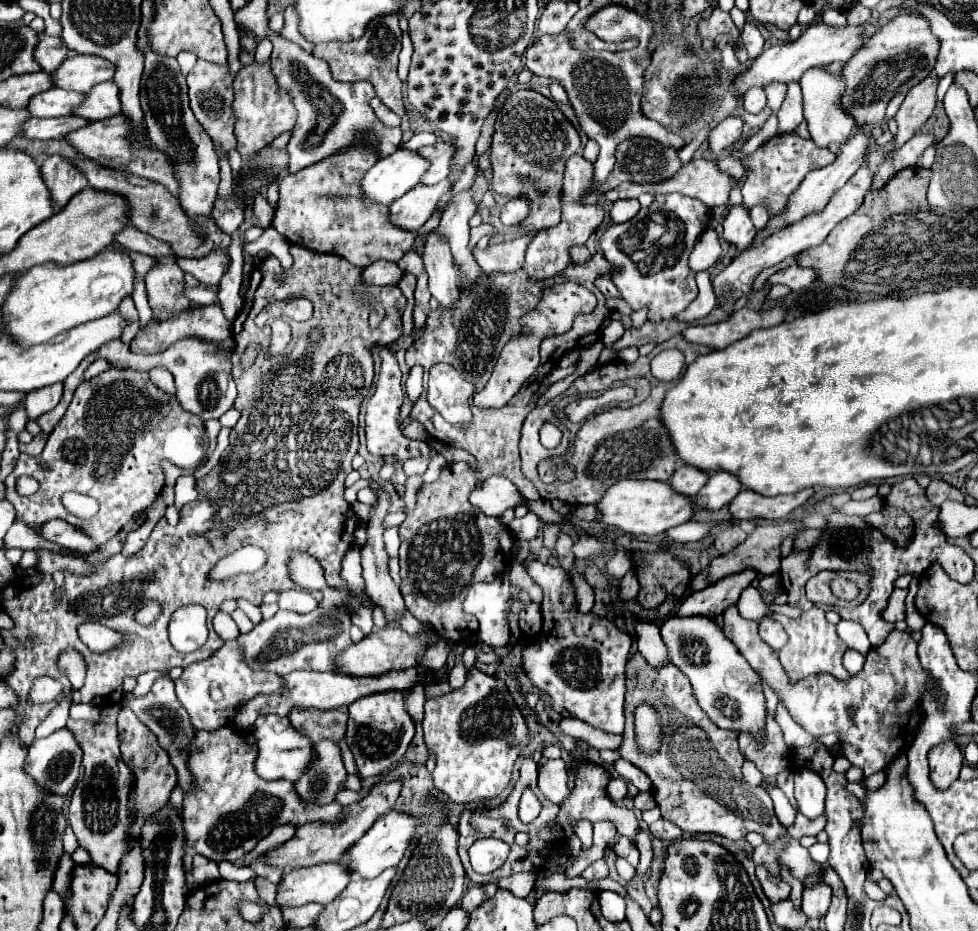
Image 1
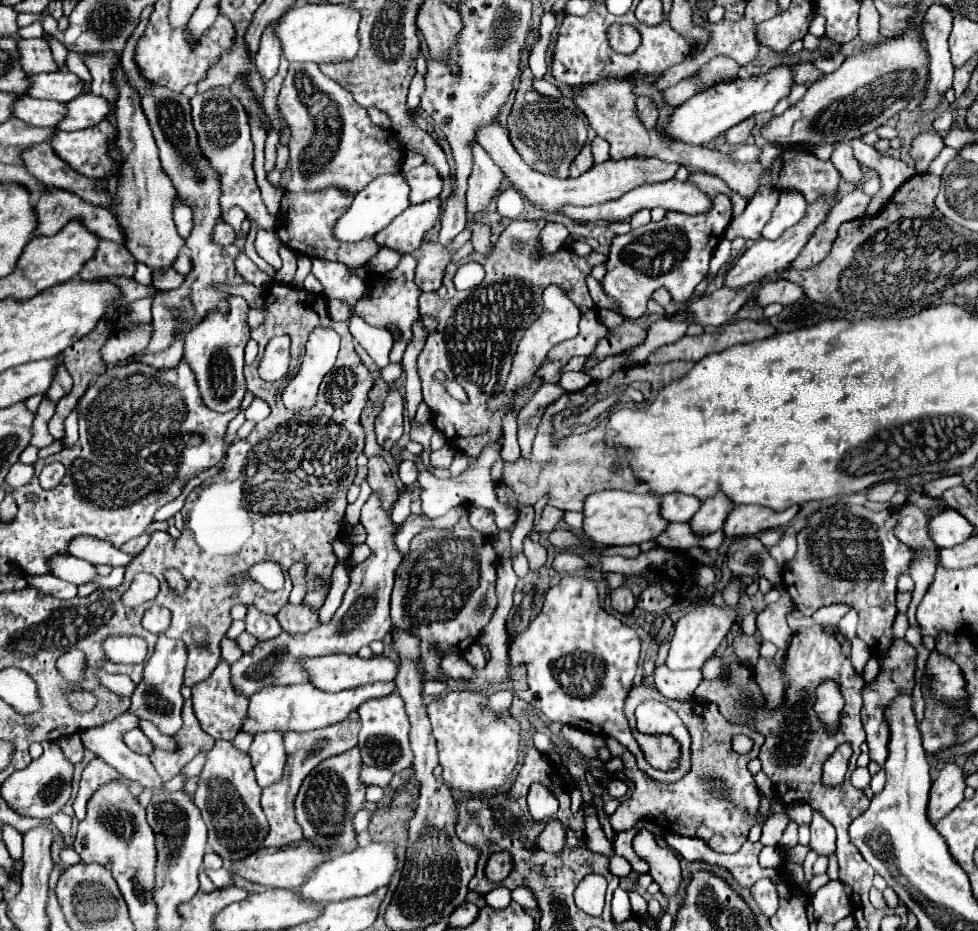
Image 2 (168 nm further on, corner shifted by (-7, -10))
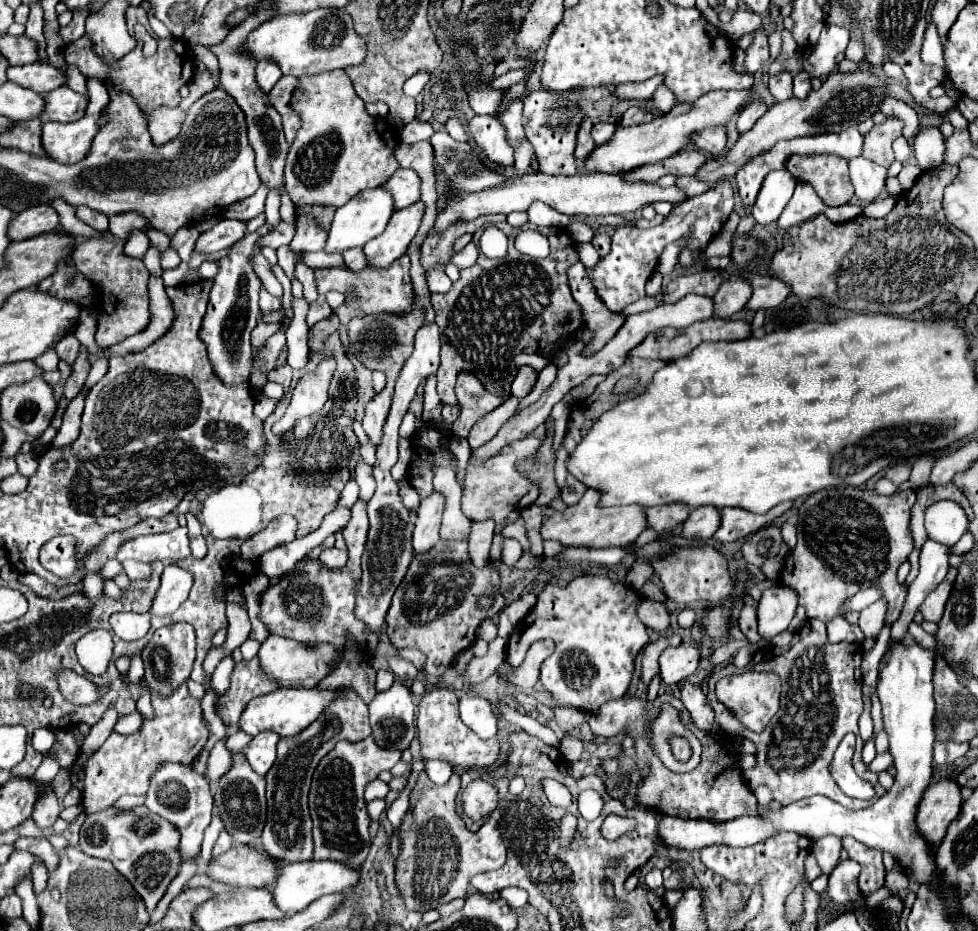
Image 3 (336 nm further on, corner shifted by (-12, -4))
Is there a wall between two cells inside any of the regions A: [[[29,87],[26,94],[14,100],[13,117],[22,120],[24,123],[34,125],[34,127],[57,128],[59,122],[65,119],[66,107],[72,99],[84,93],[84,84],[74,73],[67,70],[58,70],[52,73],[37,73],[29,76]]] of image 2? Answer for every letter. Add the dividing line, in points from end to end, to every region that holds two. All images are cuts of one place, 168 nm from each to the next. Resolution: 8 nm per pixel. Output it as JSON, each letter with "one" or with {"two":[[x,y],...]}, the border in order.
{"A":{"two":[[26,94],[35,98],[51,99],[64,104]]}}

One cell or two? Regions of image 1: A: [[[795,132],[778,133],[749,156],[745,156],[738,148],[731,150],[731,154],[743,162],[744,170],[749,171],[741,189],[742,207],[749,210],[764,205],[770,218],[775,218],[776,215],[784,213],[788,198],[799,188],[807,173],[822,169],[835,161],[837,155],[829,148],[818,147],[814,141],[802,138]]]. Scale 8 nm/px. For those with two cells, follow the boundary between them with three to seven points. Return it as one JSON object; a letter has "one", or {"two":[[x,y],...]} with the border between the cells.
{"A":"one"}

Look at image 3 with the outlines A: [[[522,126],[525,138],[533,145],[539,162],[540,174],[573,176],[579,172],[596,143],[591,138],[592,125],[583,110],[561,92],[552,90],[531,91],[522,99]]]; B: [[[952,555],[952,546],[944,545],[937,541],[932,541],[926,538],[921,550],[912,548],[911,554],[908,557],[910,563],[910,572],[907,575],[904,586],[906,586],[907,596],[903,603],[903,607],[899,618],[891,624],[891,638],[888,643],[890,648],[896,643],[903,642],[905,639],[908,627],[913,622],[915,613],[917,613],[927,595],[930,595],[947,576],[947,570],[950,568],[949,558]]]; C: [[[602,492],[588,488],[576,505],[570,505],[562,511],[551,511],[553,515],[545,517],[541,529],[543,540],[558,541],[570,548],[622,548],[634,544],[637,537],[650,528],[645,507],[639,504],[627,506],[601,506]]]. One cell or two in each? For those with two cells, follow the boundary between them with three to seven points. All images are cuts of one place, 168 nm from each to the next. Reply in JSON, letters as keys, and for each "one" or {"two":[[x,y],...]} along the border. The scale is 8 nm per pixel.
{"A":{"two":[[584,116],[578,127],[573,151],[575,162],[579,165]]},"B":{"two":[[920,550],[918,554],[918,571],[913,580],[906,586]]},"C":"one"}

